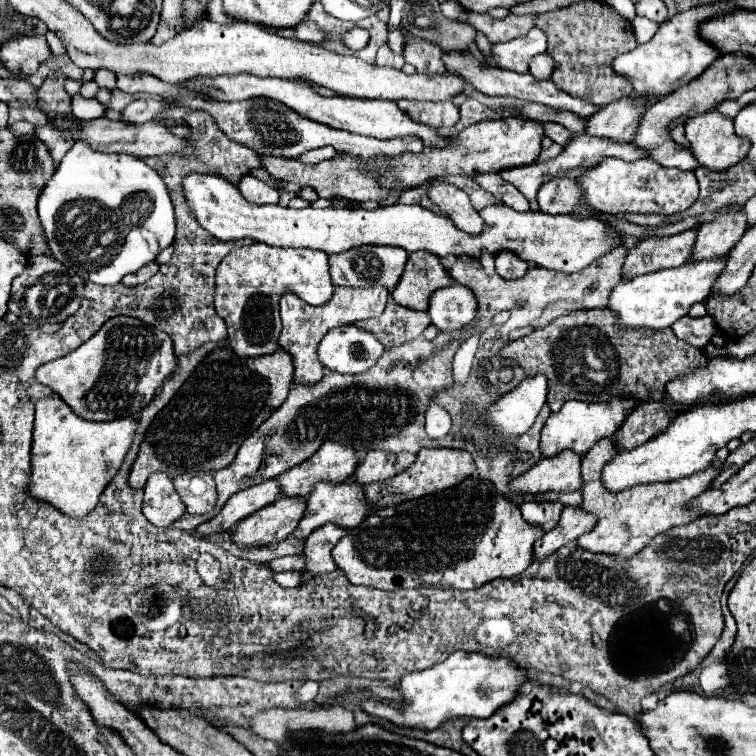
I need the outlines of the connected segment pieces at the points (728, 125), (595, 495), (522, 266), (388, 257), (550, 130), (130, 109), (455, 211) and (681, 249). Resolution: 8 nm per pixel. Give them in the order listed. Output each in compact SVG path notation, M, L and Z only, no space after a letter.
M705 112L705 116L691 116L685 124L685 134L691 140L691 150L701 166L713 168L717 172L741 162L749 152L749 140L735 134L733 120L725 120L725 116L717 116L717 112Z
M605 438L599 440L585 456L583 456L583 464L581 464L581 472L583 472L583 504L581 508L585 512L593 512L599 516L597 526L583 534L577 544L589 552L603 552L603 554L613 554L613 556L623 556L623 558L631 558L635 556L639 550L645 548L645 544L661 534L667 532L673 526L681 526L687 524L691 520L697 518L697 512L685 512L685 504L689 504L689 500L697 498L701 492L705 492L711 482L715 480L715 476L719 476L719 468L709 466L701 472L695 472L693 476L685 476L681 480L673 480L673 482L657 482L657 484L641 484L641 486L633 486L629 490L621 490L621 492L609 492L603 484L601 484L601 468L605 464L609 464L609 460L613 456L617 456L619 448L613 448L613 438Z
M499 252L495 258L495 266L497 274L505 280L517 280L527 272L527 262L517 258L513 252Z
M359 246L353 248L351 252L343 252L337 256L329 256L331 264L331 280L337 286L349 286L349 288L369 288L369 286L383 286L389 292L397 286L405 262L407 262L407 252L401 248L393 246Z
M545 122L545 134L553 140L553 142L557 142L557 144L567 144L567 140L571 138L571 132L565 128L565 126L561 126L561 124L551 124L551 122Z
M139 98L133 100L121 114L121 120L127 124L143 124L153 120L157 114L161 114L161 110L167 110L171 104L161 104L153 98Z
M437 182L429 188L429 196L455 222L457 228L469 234L477 234L483 230L485 224L463 190L445 182Z
M685 230L673 236L651 236L631 248L623 264L623 278L631 280L663 268L679 268L693 252L697 230Z

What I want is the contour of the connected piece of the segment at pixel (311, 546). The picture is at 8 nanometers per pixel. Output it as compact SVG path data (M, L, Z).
M325 524L307 536L305 558L307 558L307 570L313 576L329 574L337 568L331 556L331 550L347 534L349 534L347 528L335 528L333 524Z

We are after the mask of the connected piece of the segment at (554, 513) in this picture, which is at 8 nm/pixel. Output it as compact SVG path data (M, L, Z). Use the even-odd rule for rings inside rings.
M525 502L521 504L523 518L529 524L543 526L547 532L557 526L561 510L563 510L561 502Z

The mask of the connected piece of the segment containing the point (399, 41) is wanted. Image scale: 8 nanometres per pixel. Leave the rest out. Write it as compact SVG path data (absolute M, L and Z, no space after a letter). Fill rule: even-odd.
M391 28L389 30L389 48L397 54L403 52L403 34L401 34L401 28Z

